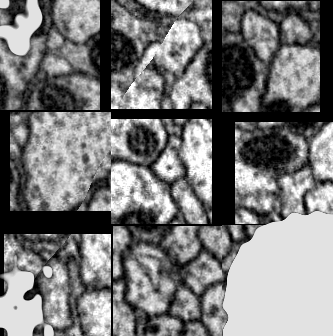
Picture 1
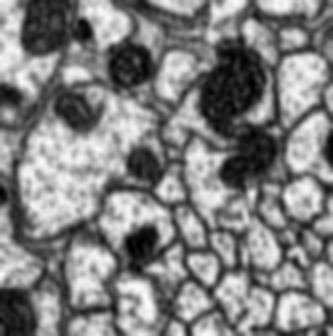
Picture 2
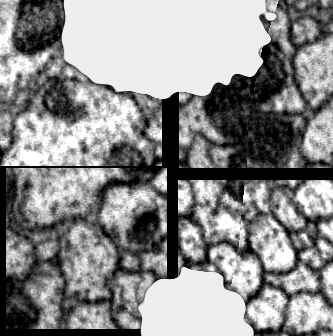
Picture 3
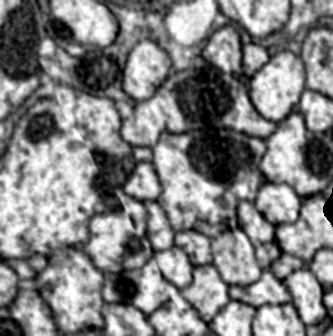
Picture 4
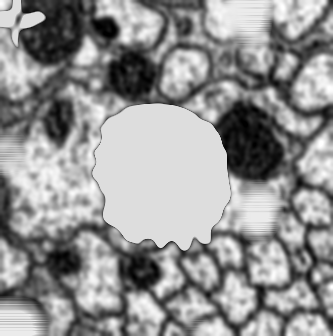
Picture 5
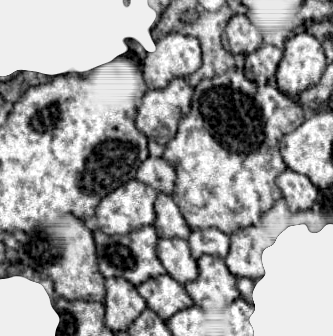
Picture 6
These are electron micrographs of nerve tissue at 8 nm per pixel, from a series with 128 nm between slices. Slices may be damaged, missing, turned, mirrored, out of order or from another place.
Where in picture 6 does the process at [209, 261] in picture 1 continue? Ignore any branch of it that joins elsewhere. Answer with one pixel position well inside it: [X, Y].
[165, 295]

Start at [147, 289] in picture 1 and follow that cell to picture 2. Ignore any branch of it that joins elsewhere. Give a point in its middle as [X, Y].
[132, 327]

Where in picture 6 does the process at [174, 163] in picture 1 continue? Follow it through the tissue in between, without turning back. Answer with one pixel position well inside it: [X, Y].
[156, 172]

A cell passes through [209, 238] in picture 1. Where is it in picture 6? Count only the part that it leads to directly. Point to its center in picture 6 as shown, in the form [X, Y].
[174, 254]

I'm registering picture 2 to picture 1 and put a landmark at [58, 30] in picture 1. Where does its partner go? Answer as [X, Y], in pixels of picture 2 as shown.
[77, 39]

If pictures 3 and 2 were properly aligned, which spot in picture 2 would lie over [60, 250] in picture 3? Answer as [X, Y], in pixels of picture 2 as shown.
[59, 260]

